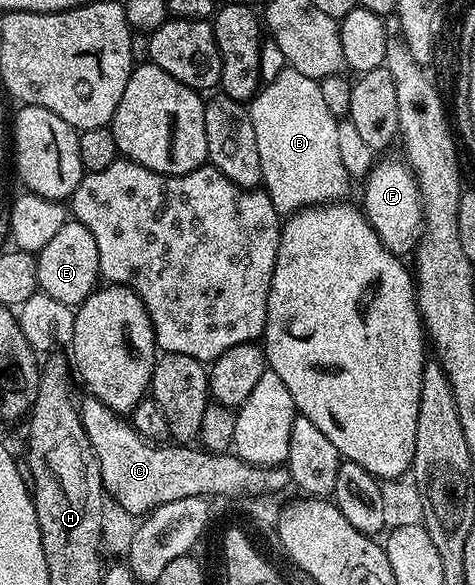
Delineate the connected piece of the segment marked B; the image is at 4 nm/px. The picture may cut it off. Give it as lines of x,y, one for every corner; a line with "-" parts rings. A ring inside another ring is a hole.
284,66
282,70
262,84
259,94
250,100
249,110
261,159
262,190
273,201
273,209
277,209
279,216
290,217
304,207
317,207
321,203
342,200
346,196
343,194
353,186
353,180
346,172
341,161
340,146
337,145
340,120
329,113
329,108
325,106
319,80
305,77
305,73
297,73
297,69
292,67

